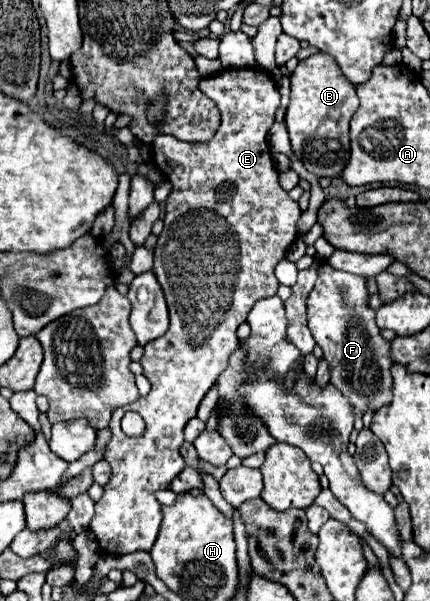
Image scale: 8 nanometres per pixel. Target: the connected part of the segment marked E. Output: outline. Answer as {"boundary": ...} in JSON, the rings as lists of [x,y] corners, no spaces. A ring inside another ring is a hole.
{"boundary":[[[261,68],[221,70],[213,76],[201,78],[199,90],[209,96],[223,114],[217,134],[209,142],[181,142],[169,134],[157,134],[153,140],[153,158],[159,170],[173,184],[165,208],[165,228],[155,246],[153,266],[167,298],[171,326],[165,336],[145,344],[143,358],[139,360],[145,378],[151,382],[151,392],[139,396],[133,404],[127,404],[127,408],[117,408],[109,422],[111,440],[105,446],[103,458],[111,464],[113,474],[107,486],[103,486],[101,500],[95,502],[95,516],[89,524],[91,534],[105,554],[131,554],[137,550],[151,552],[161,524],[161,504],[155,500],[153,492],[167,488],[185,468],[185,462],[179,456],[183,428],[197,414],[199,402],[225,370],[229,354],[239,346],[237,328],[247,320],[253,304],[277,294],[279,280],[275,278],[275,266],[285,258],[287,248],[297,238],[301,208],[279,186],[279,172],[267,146],[267,132],[273,126],[279,108],[279,90],[275,80]],[[129,410],[139,412],[145,420],[145,432],[139,438],[127,436],[121,430],[121,418]]]}

